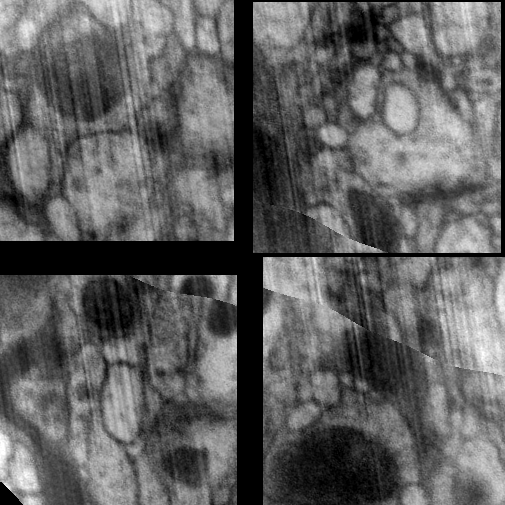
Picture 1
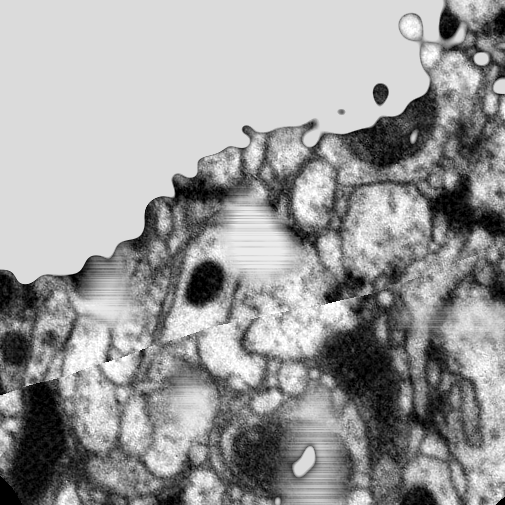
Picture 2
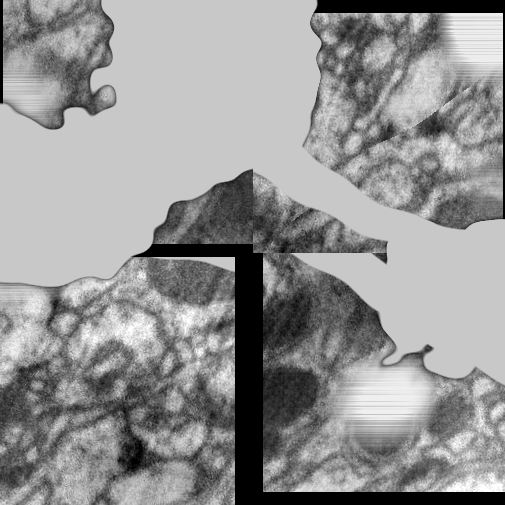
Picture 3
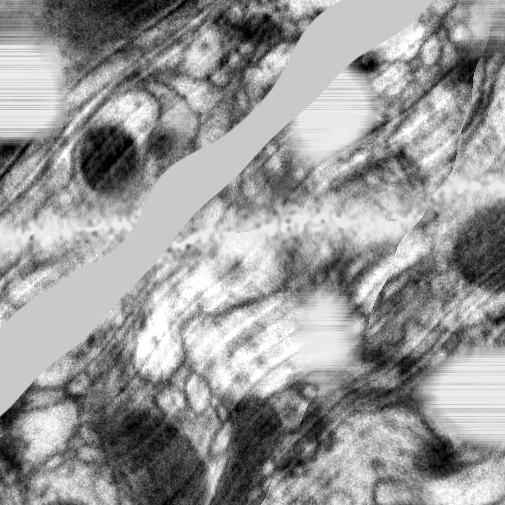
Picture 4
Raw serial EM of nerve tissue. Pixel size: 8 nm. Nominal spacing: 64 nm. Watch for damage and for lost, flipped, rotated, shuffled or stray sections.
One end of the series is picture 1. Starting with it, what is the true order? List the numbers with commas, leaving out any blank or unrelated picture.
1, 2, 3, 4

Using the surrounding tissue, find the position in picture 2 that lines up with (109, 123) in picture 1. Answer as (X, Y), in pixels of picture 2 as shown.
(398, 175)

